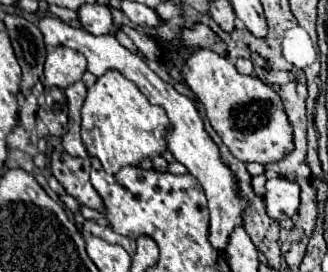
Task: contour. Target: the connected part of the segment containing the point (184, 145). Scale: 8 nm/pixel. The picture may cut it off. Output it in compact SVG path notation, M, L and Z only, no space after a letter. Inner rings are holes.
M44 16L40 20L40 30L44 34L44 42L46 46L68 46L78 50L80 54L86 56L88 60L88 72L92 72L94 76L102 76L106 70L116 70L120 74L124 74L128 80L132 80L138 90L152 102L158 104L166 110L172 130L168 134L168 150L172 152L172 156L184 164L188 168L188 172L200 182L200 186L206 192L208 198L208 208L210 208L210 242L214 248L224 250L228 244L228 236L232 234L232 228L242 226L242 214L250 208L250 200L244 198L240 194L238 188L238 180L234 176L234 172L226 166L226 162L220 156L218 146L214 144L214 140L208 136L208 132L204 130L204 122L194 106L194 102L182 94L178 94L174 90L174 86L162 82L148 66L146 62L132 54L128 48L124 48L112 34L106 36L92 36L90 32L82 30L82 28L72 28L66 22L54 18L54 16Z

